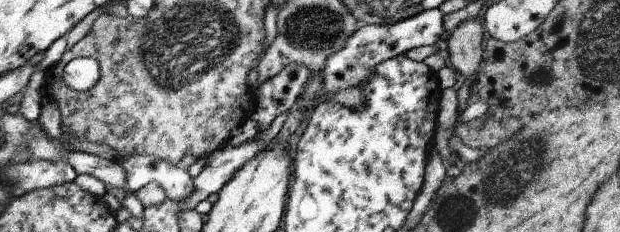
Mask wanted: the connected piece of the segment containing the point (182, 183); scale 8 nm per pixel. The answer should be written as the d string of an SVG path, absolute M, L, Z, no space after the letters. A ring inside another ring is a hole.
M133 155L119 160L126 174L126 187L136 191L147 182L157 182L167 199L184 201L193 190L186 170L147 155Z

